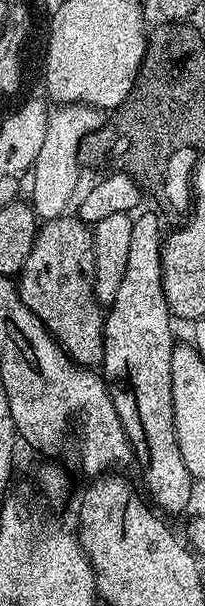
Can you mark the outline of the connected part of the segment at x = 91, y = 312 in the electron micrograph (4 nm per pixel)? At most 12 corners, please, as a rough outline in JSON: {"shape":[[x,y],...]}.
{"shape":[[37,228],[22,303],[80,367],[104,359],[92,229]]}

